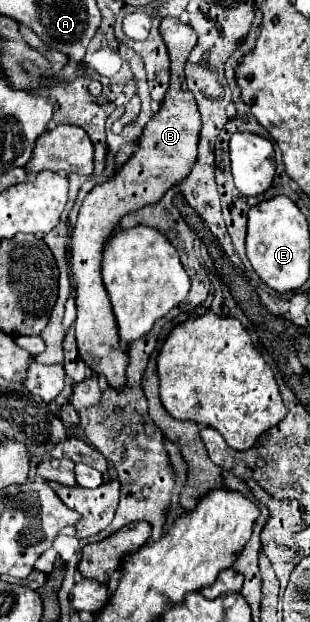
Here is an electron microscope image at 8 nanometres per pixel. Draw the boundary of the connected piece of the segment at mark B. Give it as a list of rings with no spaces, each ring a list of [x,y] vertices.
[[[166,16],[160,24],[162,38],[170,52],[170,88],[162,100],[160,110],[150,118],[146,124],[136,152],[124,162],[116,174],[96,184],[88,196],[84,198],[78,220],[70,232],[70,272],[74,280],[74,298],[76,298],[76,344],[82,360],[86,366],[90,366],[96,374],[104,374],[108,384],[116,390],[120,390],[126,384],[124,370],[128,366],[128,354],[120,348],[118,330],[114,312],[110,312],[110,298],[106,296],[106,288],[102,284],[100,276],[100,260],[102,260],[102,248],[110,232],[118,226],[122,216],[140,210],[148,204],[158,202],[172,186],[180,184],[186,174],[190,174],[190,168],[194,166],[194,160],[198,156],[198,136],[200,136],[200,112],[196,108],[196,100],[186,88],[186,76],[184,66],[188,60],[188,54],[192,52],[198,36],[188,26],[182,24],[178,18]]]

